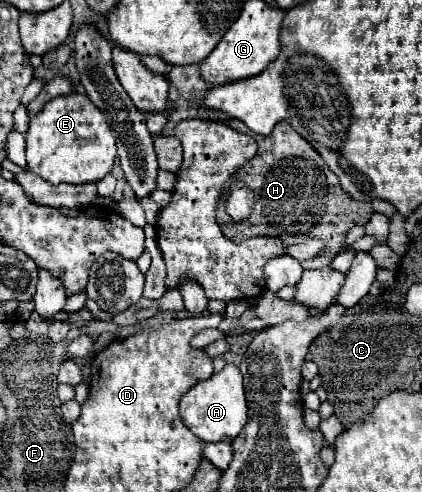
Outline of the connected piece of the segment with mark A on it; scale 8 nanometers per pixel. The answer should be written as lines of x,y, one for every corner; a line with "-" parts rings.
224,365
220,373
212,373
212,377
198,381
192,389
188,389
180,399
180,417
186,427
204,443
208,441
232,441
246,423
246,397
242,387
242,375
236,365

